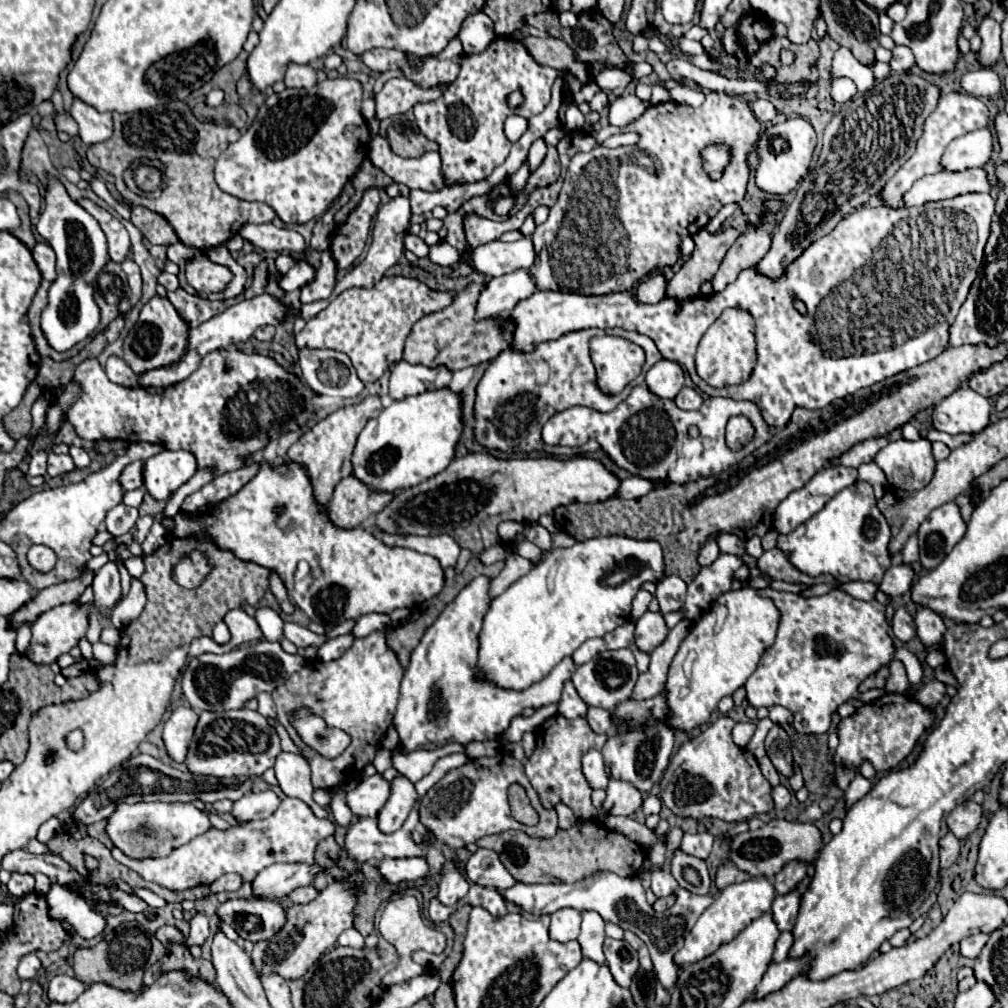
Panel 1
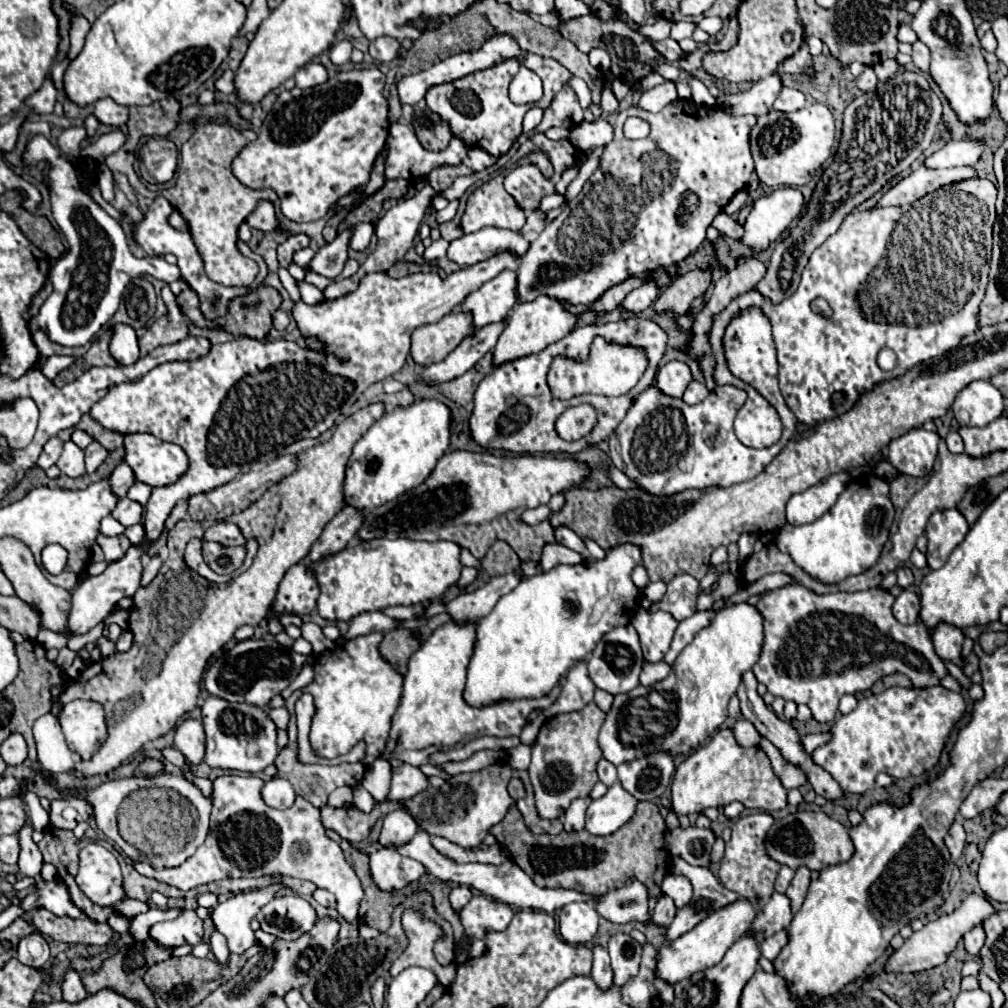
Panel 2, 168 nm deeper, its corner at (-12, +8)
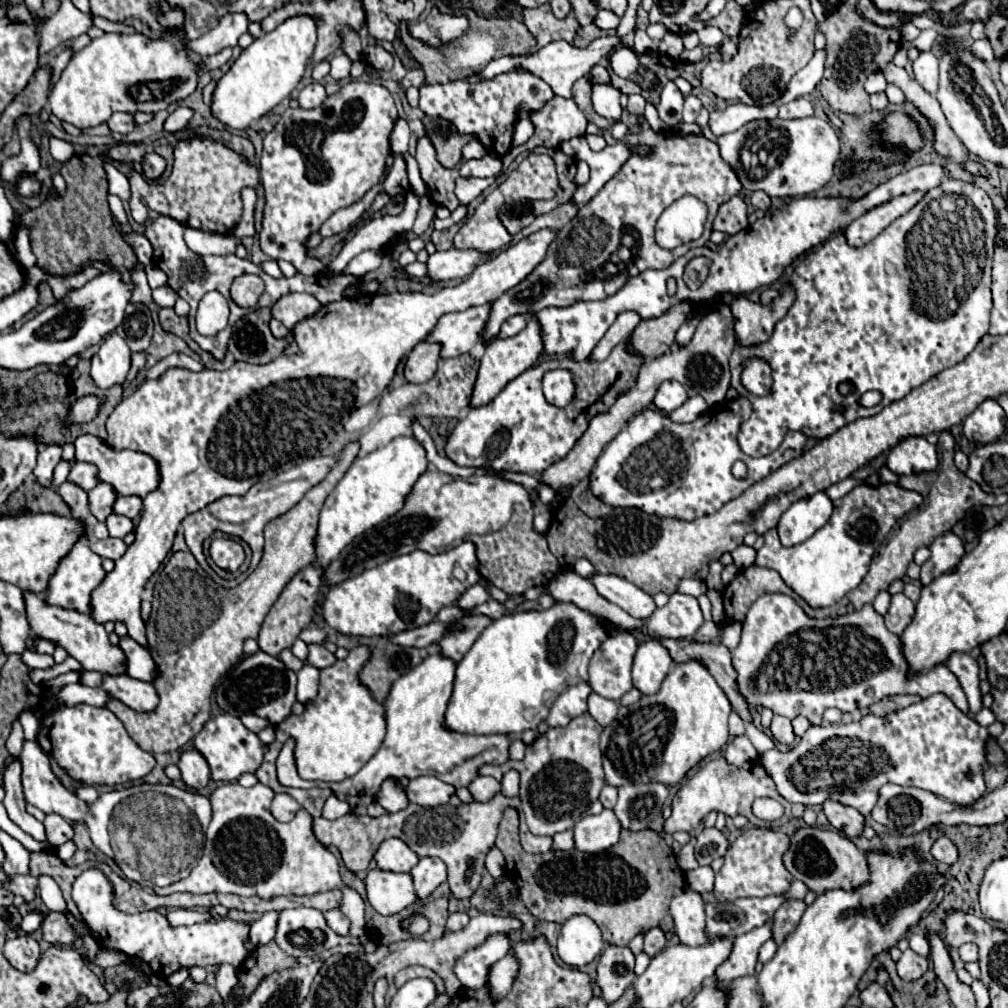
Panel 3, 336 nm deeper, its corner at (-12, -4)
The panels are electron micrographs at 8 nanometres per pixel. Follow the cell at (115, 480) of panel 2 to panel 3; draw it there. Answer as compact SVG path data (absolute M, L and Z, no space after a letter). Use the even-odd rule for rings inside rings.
M98 483L90 493L88 493L88 499L90 499L90 513L98 519L98 521L104 521L110 513L112 513L112 505L116 501L116 493L110 485L106 483Z

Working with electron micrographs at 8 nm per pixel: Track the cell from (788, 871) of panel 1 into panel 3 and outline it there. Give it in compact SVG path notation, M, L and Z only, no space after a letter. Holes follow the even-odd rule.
M786 901L772 919L772 939L780 945L798 925L802 913L806 909L804 901Z

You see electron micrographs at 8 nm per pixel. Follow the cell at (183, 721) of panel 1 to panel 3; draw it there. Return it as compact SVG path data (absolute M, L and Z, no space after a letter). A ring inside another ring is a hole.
M184 751L180 761L178 761L178 767L180 767L180 773L182 773L182 781L200 791L208 785L210 781L210 769L208 769L208 763L204 761L204 757L198 753L198 751Z

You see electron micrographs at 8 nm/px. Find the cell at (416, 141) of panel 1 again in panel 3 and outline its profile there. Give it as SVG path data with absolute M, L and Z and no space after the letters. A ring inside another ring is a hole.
M444 119L426 121L426 135L432 139L438 161L444 167L456 167L462 161L462 147L472 139L472 135L460 135L458 129Z

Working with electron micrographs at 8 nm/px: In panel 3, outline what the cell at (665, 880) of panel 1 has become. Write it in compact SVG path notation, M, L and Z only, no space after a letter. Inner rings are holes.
M686 889L682 895L674 897L670 903L670 913L674 917L674 929L680 937L680 943L696 947L710 941L710 935L704 933L704 901L696 891Z

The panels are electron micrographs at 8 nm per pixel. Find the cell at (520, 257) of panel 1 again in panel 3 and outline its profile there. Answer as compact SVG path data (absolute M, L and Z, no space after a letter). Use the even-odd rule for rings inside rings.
M448 249L448 251L436 251L428 257L426 269L428 277L432 281L448 281L448 279L464 279L472 273L478 261L488 261L490 257L480 251L460 251L460 249Z

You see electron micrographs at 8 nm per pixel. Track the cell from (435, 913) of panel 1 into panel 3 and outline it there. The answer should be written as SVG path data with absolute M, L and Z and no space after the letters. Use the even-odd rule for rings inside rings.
M492 935L480 947L470 949L464 957L458 959L454 973L468 989L480 989L480 985L488 985L490 967L500 961L510 949L510 941L506 935Z

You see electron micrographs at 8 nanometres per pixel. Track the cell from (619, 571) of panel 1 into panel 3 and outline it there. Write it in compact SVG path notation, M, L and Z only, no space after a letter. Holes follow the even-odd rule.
M562 601L546 611L504 615L502 619L492 621L456 667L454 691L444 713L444 727L464 735L520 735L526 729L536 729L538 723L548 717L552 703L562 691L588 681L592 653L606 637L608 631L604 621Z

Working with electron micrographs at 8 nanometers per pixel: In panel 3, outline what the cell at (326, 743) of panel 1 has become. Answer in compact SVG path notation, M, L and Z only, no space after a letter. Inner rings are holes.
M442 655L426 657L416 669L408 671L396 685L392 685L386 701L384 701L384 715L386 715L386 739L380 747L380 751L352 777L340 781L340 783L323 783L323 781L304 781L296 773L294 765L294 741L288 739L276 759L276 775L278 781L284 787L298 789L310 789L314 787L330 787L334 795L340 801L346 801L350 805L350 813L354 815L366 815L366 807L376 799L376 793L380 791L382 781L388 777L392 779L414 779L420 777L426 771L436 773L448 773L456 765L464 763L466 759L472 759L474 755L494 749L494 765L502 765L508 761L508 735L460 735L454 731L448 731L444 727L444 711L452 695L454 685L454 669L456 663L452 659L446 659Z

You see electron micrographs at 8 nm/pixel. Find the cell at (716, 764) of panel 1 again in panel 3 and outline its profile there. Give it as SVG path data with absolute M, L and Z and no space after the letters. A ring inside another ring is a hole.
M724 757L712 759L708 761L694 777L690 777L686 781L684 787L678 789L678 793L672 799L672 815L664 821L662 831L664 833L676 833L676 831L694 831L698 829L700 821L710 813L710 811L720 811L726 813L728 817L736 817L736 815L744 815L750 823L754 823L756 827L770 827L776 829L784 823L788 823L792 819L790 813L790 803L784 801L784 797L780 797L780 793L776 791L776 785L772 781L772 777L764 771L762 765L756 763L756 773L754 771L746 771L744 767L734 767L730 765ZM758 797L772 797L776 801L780 801L784 805L784 815L778 821L760 821L754 817L752 813L752 801Z

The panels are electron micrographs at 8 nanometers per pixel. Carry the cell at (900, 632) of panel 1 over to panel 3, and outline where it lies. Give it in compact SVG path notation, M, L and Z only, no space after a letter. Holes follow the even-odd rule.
M898 593L898 595L892 595L892 601L890 601L890 609L888 613L884 615L886 619L886 627L900 635L912 621L914 617L914 603L904 595L904 593Z

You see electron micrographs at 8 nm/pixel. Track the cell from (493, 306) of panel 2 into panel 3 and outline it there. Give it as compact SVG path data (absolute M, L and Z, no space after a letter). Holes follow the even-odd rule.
M490 303L466 311L446 313L436 323L436 329L428 333L426 341L436 341L440 345L442 359L468 353L480 341L480 333L486 325L488 313L490 313Z

